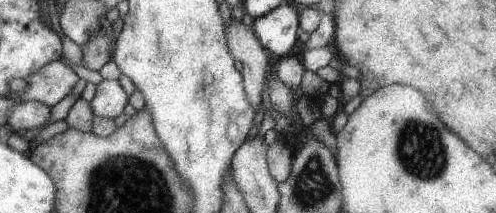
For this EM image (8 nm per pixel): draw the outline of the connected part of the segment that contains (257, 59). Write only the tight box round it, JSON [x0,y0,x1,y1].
[228,19,271,116]

